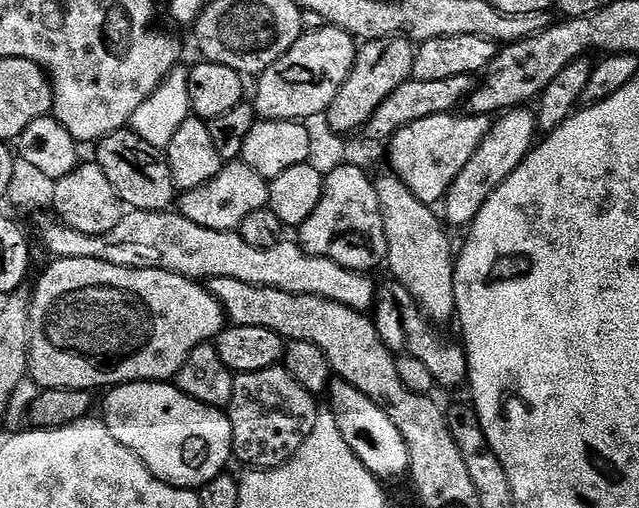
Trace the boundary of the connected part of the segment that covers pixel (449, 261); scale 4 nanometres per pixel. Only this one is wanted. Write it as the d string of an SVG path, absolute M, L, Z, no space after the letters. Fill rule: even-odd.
M391 173L375 176L378 205L386 229L388 258L386 267L392 270L391 278L403 285L414 297L420 312L433 324L441 325L448 318L456 315L456 298L454 297L454 273L456 259L454 247L448 240L445 224L441 216L435 215L429 204L418 201L414 193L399 177Z

